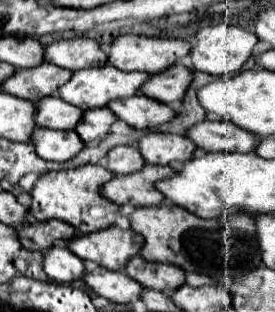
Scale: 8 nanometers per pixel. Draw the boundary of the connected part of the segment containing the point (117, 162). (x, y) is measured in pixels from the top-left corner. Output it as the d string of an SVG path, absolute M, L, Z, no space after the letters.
M114 147L106 153L106 169L114 175L128 175L134 171L140 171L144 165L144 159L140 157L136 147Z

